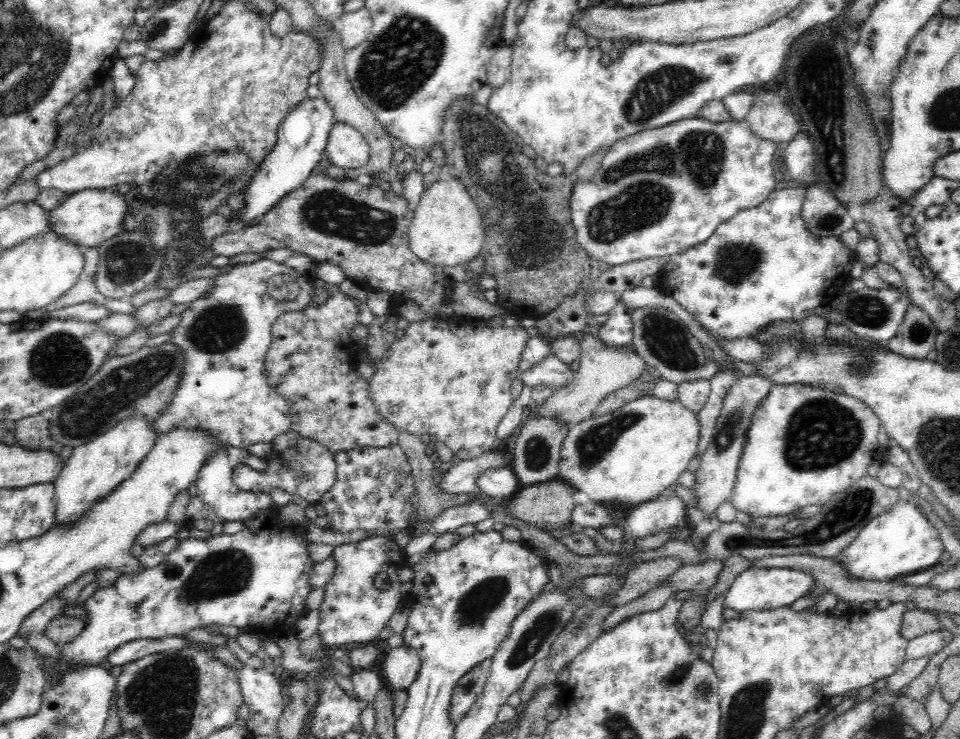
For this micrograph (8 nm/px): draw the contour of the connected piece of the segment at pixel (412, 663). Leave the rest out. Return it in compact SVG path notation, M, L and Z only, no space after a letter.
M408 645L387 648L384 672L389 689L406 689L416 680L421 660L419 652Z

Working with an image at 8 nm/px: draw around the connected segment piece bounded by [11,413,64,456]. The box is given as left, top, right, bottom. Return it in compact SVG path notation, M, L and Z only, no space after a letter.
M38 413L17 421L11 422L16 444L28 449L48 449L60 455L64 443L50 437L48 433L48 419Z

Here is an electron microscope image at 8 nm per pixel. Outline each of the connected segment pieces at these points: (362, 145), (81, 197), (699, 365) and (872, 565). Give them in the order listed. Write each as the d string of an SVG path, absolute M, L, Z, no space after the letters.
M335 122L329 132L325 153L341 169L360 168L371 158L367 140L352 126Z
M88 188L68 195L68 198L48 213L48 230L81 249L97 248L104 240L120 233L126 216L126 201L116 189Z
M660 306L637 308L631 312L630 317L633 326L632 346L642 355L644 363L654 367L662 379L676 384L701 378L710 380L718 371L715 360L706 357L704 347L674 312Z
M900 500L888 512L872 518L858 537L835 558L846 567L852 579L884 582L898 580L907 574L938 565L944 550L939 533L925 514L914 502Z

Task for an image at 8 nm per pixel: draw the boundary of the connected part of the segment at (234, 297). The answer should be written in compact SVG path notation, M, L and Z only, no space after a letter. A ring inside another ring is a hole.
M261 259L257 262L252 262L252 264L240 263L234 265L232 269L225 274L216 276L214 282L212 282L212 286L210 286L210 292L208 292L208 294L204 294L204 296L200 296L198 300L190 302L189 307L181 313L181 321L178 323L178 326L170 331L171 339L168 343L180 347L182 357L184 357L184 368L182 368L182 372L180 372L180 382L178 382L178 386L176 386L176 392L174 392L174 395L172 396L172 402L170 402L170 404L168 404L168 406L154 418L154 421L152 421L152 427L154 427L154 431L156 431L156 436L161 435L163 432L169 431L174 427L180 429L204 429L204 431L208 431L208 433L212 433L212 435L215 436L214 441L216 441L218 445L244 449L247 446L250 446L250 444L256 444L256 442L270 443L271 440L274 440L279 434L284 434L284 432L291 429L291 415L288 402L276 389L268 384L267 376L264 373L265 356L267 355L267 350L271 343L271 326L278 316L283 312L292 312L307 307L314 300L318 290L312 287L310 279L312 279L312 277L309 275L305 275L303 272L298 272L293 268L286 267L284 264L274 263L272 259ZM275 274L289 274L294 280L293 284L299 285L300 297L291 301L276 301L274 298L270 297L266 291L266 282L268 282L268 278Z

